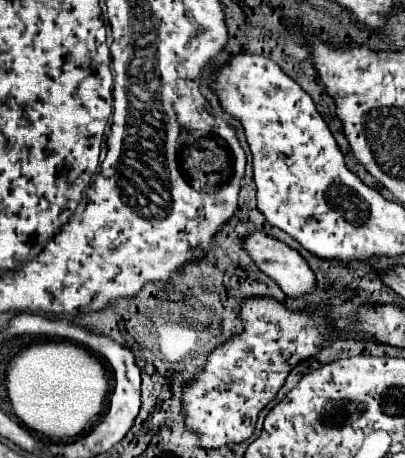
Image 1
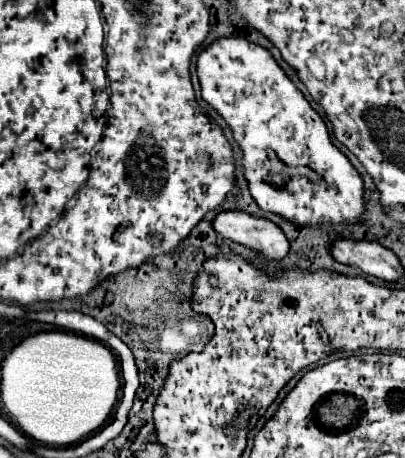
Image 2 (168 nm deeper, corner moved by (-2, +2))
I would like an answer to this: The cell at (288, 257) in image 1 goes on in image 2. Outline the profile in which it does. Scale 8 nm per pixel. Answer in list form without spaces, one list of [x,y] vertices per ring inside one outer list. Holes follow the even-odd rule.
[[[222,212],[214,218],[214,230],[224,238],[254,250],[266,262],[282,260],[290,254],[290,242],[284,232],[266,218],[250,216],[248,212]]]

